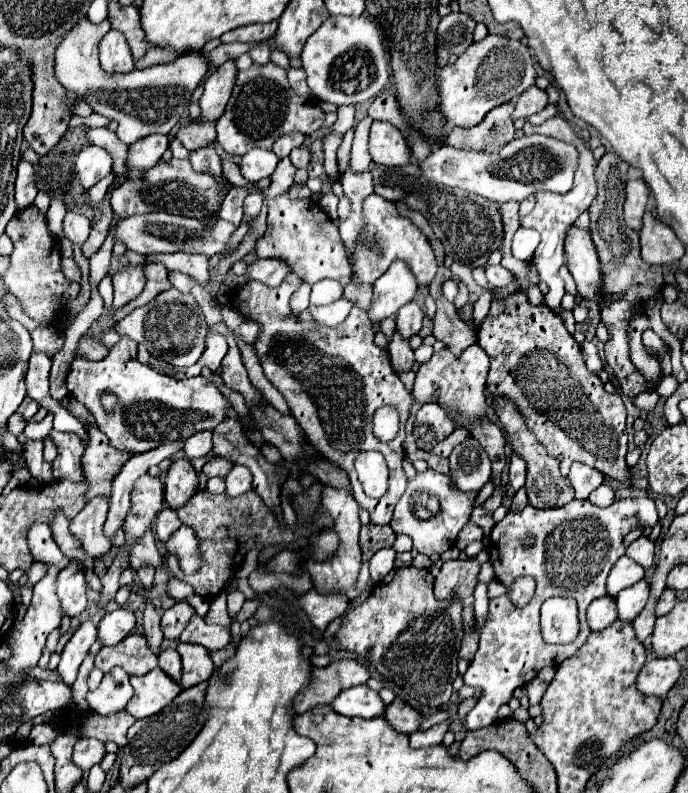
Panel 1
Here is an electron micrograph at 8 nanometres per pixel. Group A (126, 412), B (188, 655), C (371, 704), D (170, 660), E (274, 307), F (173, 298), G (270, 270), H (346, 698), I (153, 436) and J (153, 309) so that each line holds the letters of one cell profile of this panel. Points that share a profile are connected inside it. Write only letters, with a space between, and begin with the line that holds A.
A I
B
C H
D
E
F J
G

